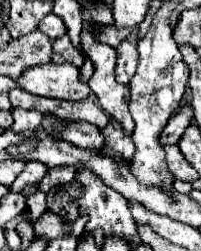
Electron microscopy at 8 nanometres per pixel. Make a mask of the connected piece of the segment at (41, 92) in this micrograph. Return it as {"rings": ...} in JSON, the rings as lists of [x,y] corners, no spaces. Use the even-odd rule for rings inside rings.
{"rings":[[[70,63],[36,65],[32,69],[26,69],[26,73],[16,79],[16,83],[32,95],[66,101],[82,101],[92,93],[88,83],[80,81],[80,71]]]}

